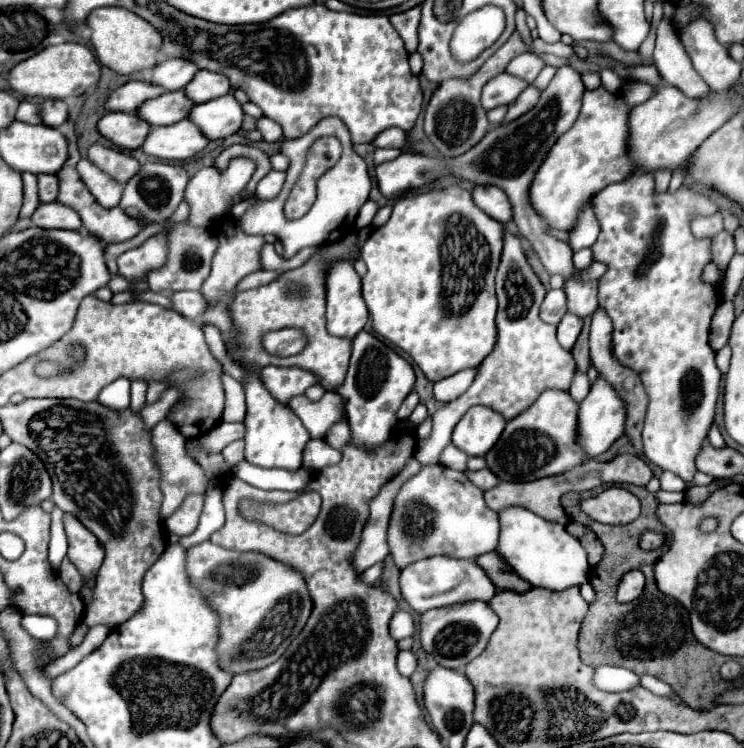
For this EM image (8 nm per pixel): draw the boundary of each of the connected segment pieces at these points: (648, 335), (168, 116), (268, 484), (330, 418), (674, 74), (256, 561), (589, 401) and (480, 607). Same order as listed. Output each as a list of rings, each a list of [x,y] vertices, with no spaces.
[[[633,174],[623,182],[609,184],[591,200],[591,204],[601,226],[601,234],[591,248],[593,258],[607,264],[607,272],[599,280],[599,306],[613,320],[613,346],[617,358],[641,376],[649,394],[645,428],[641,432],[643,454],[653,464],[675,472],[689,484],[697,472],[695,456],[713,424],[721,380],[721,372],[715,366],[715,352],[707,342],[709,324],[719,298],[715,286],[699,280],[703,266],[711,262],[711,240],[693,238],[689,226],[695,216],[713,216],[717,206],[707,196],[687,186],[681,186],[675,194],[655,194],[651,174]]]
[[[183,90],[179,92],[165,92],[159,98],[147,100],[137,114],[147,120],[153,126],[169,126],[175,124],[177,120],[183,120],[189,116],[189,108],[193,108],[193,100],[185,96]]]
[[[245,460],[237,464],[231,474],[235,478],[241,478],[249,482],[251,486],[265,488],[265,490],[293,490],[301,492],[305,490],[307,482],[311,480],[311,472],[305,468],[299,468],[297,472],[289,470],[263,470],[259,466],[249,466]]]
[[[325,392],[317,402],[311,402],[307,396],[293,396],[288,406],[301,418],[311,438],[323,438],[327,430],[345,416],[345,402],[337,392]]]
[[[665,16],[657,24],[653,64],[661,72],[665,84],[679,88],[689,98],[703,98],[711,92],[705,80],[701,80],[701,76],[695,72],[673,22],[665,20]]]
[[[203,542],[187,550],[187,572],[221,618],[217,652],[221,666],[233,674],[273,664],[303,630],[313,608],[301,572],[261,552],[237,552]]]
[[[599,376],[591,384],[591,390],[585,396],[585,400],[581,402],[581,408],[579,408],[579,436],[577,436],[577,442],[587,452],[589,458],[595,458],[595,456],[603,454],[619,436],[623,436],[625,420],[627,420],[625,402],[621,398],[617,398],[615,388],[609,382],[605,382],[603,376]]]
[[[465,602],[465,604],[435,608],[421,616],[419,640],[423,650],[435,656],[437,664],[441,664],[443,668],[463,670],[473,658],[477,658],[487,648],[489,636],[493,634],[497,624],[499,624],[497,614],[485,602]]]

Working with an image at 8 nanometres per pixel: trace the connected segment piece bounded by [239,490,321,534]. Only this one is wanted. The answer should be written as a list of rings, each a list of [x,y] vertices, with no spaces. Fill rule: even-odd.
[[[301,492],[285,504],[257,504],[255,500],[241,500],[239,510],[245,520],[257,520],[277,528],[279,532],[301,534],[317,518],[321,496],[317,492]]]

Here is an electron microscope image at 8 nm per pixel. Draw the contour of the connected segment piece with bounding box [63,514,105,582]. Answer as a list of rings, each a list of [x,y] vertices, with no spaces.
[[[65,514],[63,522],[65,522],[67,540],[69,540],[67,558],[77,566],[79,574],[85,580],[93,582],[97,578],[101,564],[103,564],[105,550],[101,548],[99,540],[75,516]]]

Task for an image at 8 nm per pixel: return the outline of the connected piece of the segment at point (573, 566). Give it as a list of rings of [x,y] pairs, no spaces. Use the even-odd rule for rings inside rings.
[[[505,508],[499,512],[501,536],[497,552],[511,564],[513,572],[527,580],[531,586],[549,588],[553,592],[567,590],[571,586],[585,584],[589,580],[587,554],[577,538],[555,522],[547,522],[541,516],[525,508]]]

